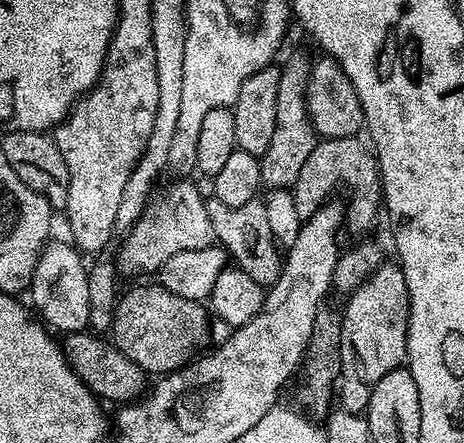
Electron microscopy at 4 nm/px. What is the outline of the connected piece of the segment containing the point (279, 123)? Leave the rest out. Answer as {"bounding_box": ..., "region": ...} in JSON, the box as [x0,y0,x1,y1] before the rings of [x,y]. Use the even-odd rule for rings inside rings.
{"bounding_box":[260,57,318,190],"region":[[[292,57],[283,63],[278,79],[277,110],[275,112],[274,135],[271,136],[270,145],[260,158],[260,170],[264,180],[263,188],[291,190],[302,171],[310,151],[314,151],[318,134],[306,103],[308,80],[312,74],[312,61],[304,57]]]}

